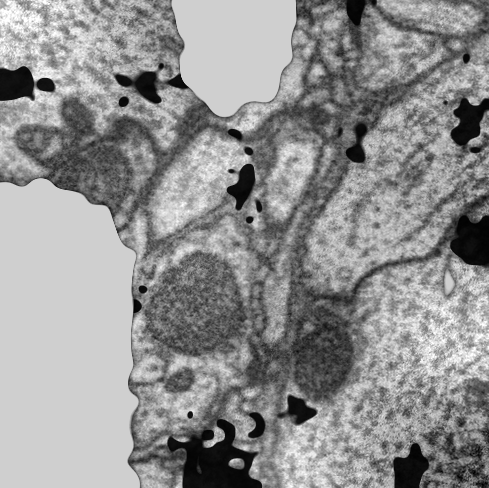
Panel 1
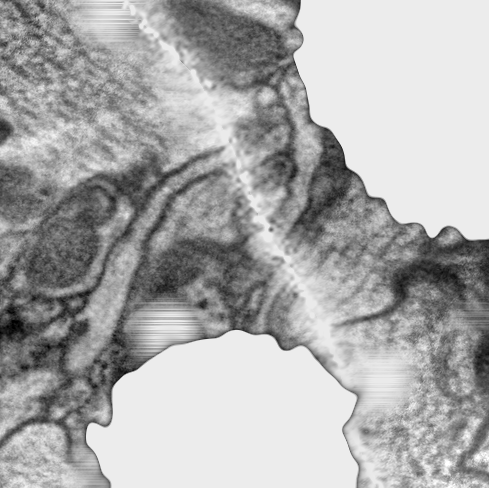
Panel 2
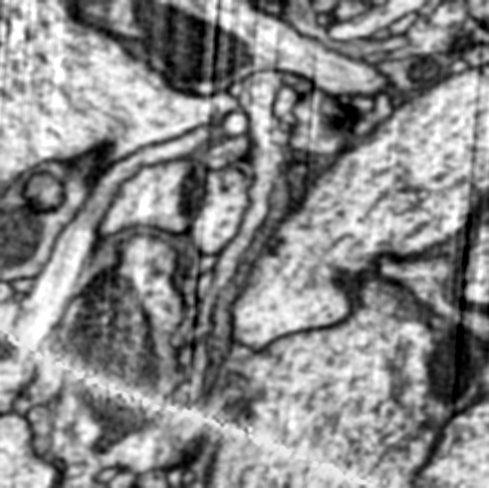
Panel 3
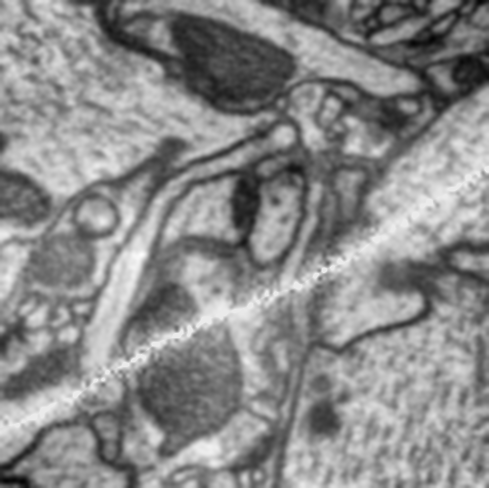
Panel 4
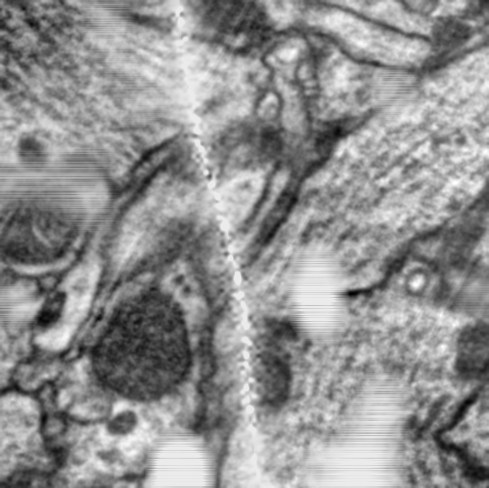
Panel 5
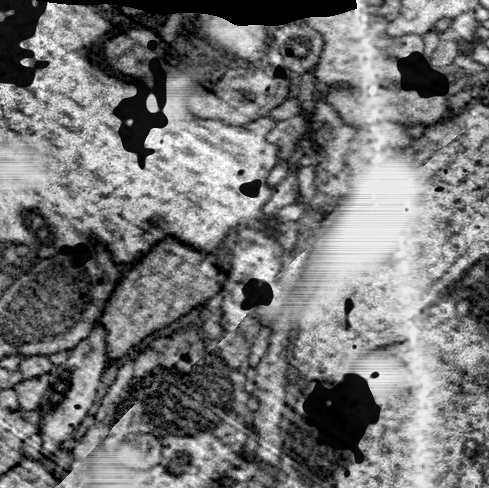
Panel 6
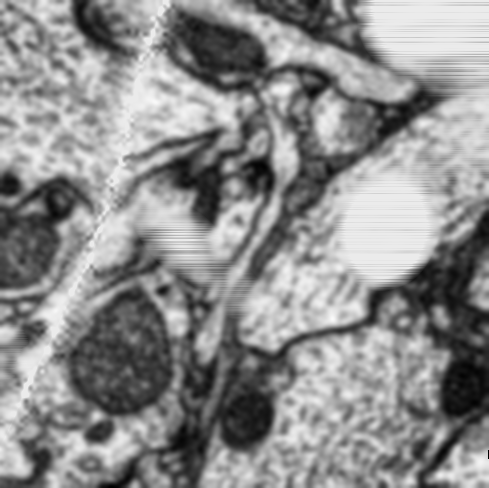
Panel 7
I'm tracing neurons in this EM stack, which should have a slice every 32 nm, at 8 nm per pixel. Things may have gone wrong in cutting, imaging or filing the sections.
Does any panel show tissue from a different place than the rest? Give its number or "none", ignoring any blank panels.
none

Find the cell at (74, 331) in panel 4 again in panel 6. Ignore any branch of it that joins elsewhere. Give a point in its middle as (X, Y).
(29, 393)

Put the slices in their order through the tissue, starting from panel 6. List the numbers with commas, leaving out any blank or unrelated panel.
6, 1, 5, 7, 2, 3, 4

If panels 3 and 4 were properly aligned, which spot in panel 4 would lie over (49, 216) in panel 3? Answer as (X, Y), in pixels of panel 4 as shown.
(103, 239)

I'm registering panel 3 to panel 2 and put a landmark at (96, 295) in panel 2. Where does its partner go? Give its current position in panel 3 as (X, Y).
(43, 281)

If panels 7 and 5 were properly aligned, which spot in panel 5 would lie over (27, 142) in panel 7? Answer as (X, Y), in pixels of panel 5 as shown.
(47, 115)

